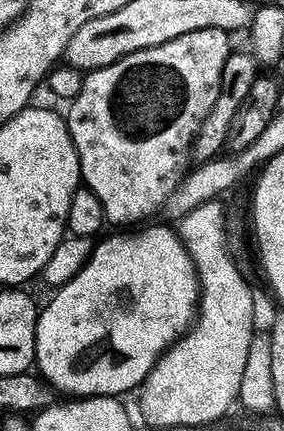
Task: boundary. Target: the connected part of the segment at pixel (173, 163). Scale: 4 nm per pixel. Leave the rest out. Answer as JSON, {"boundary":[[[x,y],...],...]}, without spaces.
{"boundary":[[[203,28],[199,32],[187,32],[175,40],[167,40],[167,44],[159,44],[155,48],[143,48],[137,52],[131,52],[127,56],[115,60],[113,64],[107,64],[98,70],[88,71],[84,75],[79,94],[68,103],[69,114],[67,113],[67,121],[71,138],[79,156],[81,181],[88,190],[95,192],[95,196],[99,196],[99,200],[103,204],[106,223],[112,224],[114,222],[117,225],[114,227],[129,228],[134,224],[141,224],[152,219],[149,217],[152,214],[154,217],[160,211],[161,205],[167,200],[167,196],[171,196],[173,189],[185,177],[187,167],[191,162],[193,138],[199,132],[207,112],[211,112],[211,104],[215,104],[215,96],[219,96],[219,76],[223,76],[223,64],[231,52],[229,38],[230,35],[226,31],[216,30],[215,28]]]}

